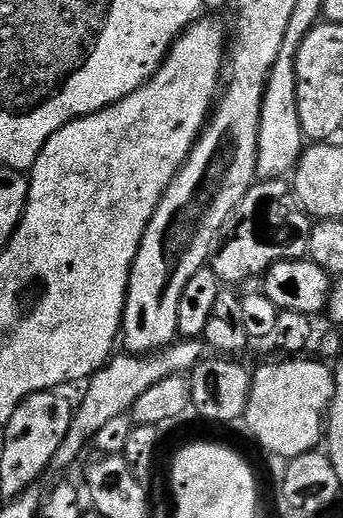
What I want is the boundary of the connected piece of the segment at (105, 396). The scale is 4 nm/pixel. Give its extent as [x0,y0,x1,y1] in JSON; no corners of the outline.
[54,339,207,466]

